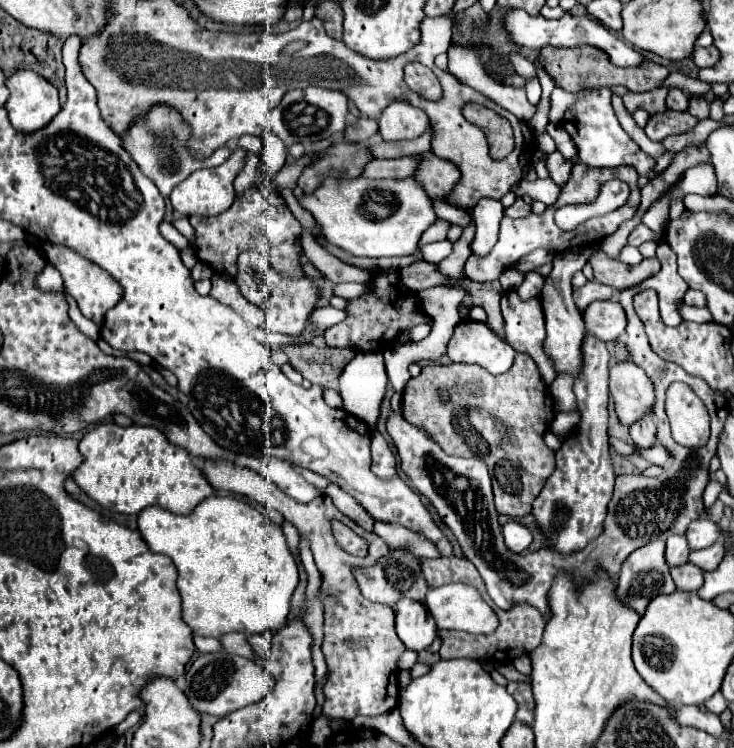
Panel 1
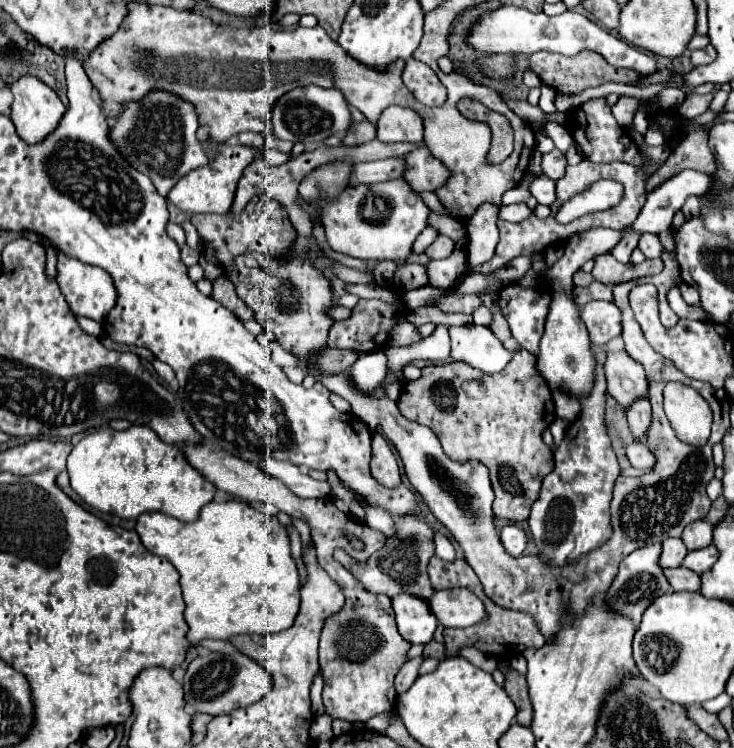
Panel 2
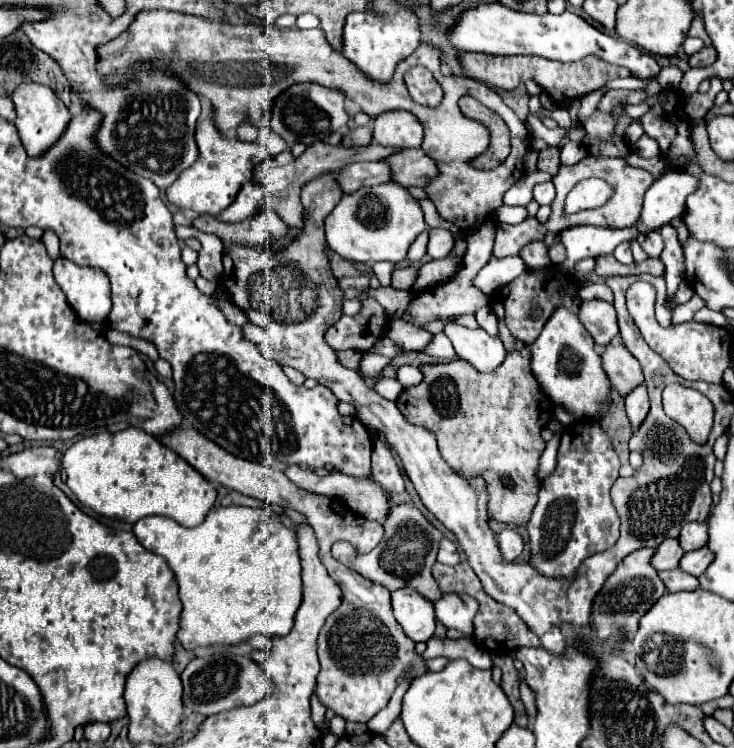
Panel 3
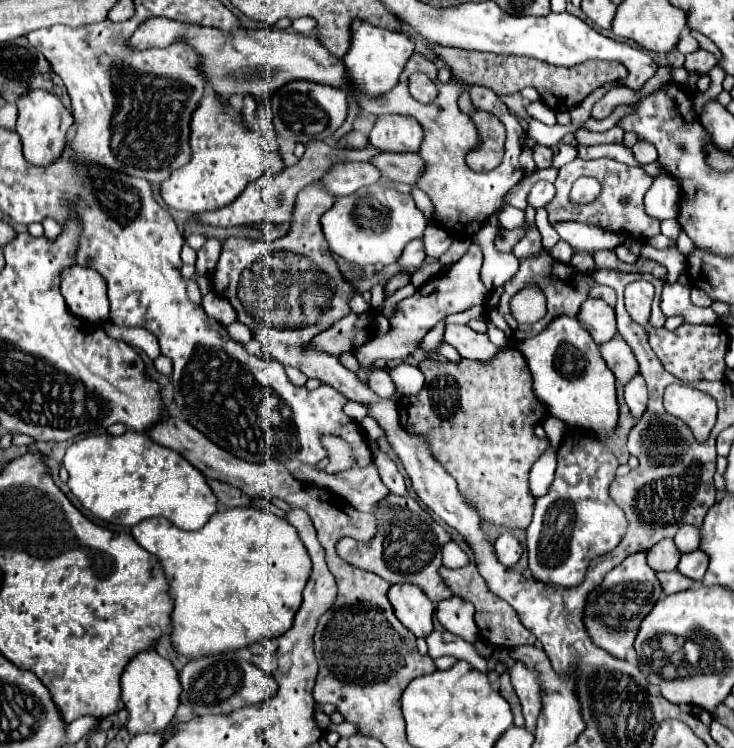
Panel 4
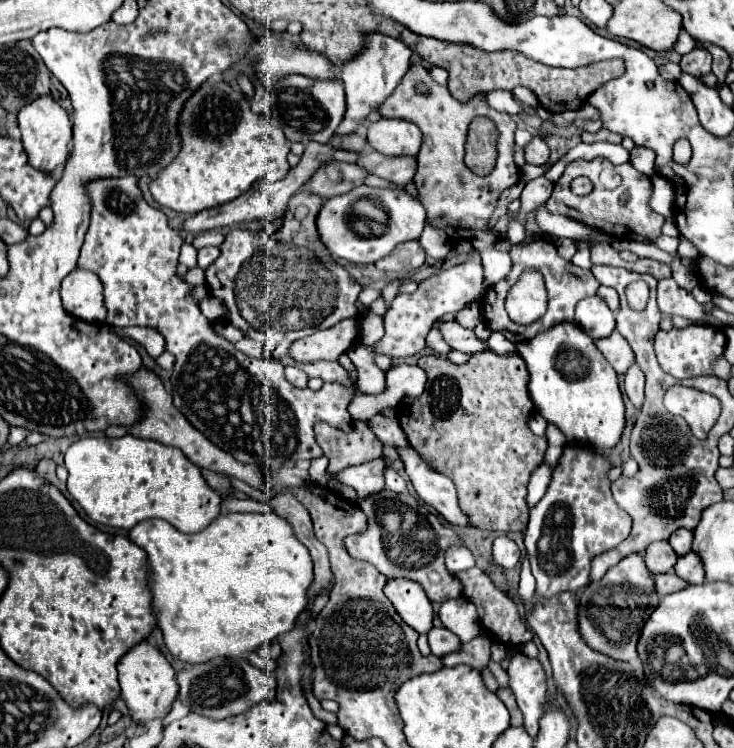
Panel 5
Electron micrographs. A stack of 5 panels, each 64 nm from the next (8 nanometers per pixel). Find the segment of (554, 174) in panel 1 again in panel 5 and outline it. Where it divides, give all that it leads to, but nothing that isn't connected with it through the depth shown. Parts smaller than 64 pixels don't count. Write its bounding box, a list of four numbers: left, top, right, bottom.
[524,136,548,166]

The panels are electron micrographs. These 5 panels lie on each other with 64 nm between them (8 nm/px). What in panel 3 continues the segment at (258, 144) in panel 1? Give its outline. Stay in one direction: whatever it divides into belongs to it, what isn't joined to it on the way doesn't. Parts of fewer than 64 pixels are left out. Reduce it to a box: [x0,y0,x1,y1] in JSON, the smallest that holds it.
[236,118,258,140]

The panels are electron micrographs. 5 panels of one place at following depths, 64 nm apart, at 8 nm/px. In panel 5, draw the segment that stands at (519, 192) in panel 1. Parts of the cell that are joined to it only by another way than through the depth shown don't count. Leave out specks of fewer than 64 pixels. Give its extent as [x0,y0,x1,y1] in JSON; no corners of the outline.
[518,176,554,224]

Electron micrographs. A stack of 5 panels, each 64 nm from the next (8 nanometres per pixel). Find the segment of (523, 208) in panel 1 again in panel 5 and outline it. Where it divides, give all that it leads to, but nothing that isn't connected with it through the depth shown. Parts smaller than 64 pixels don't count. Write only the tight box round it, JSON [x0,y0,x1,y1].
[508,222,526,244]

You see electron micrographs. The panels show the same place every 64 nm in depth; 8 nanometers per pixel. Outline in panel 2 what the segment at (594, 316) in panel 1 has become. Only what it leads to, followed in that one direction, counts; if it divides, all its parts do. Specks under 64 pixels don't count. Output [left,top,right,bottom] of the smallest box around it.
[580,300,622,346]

